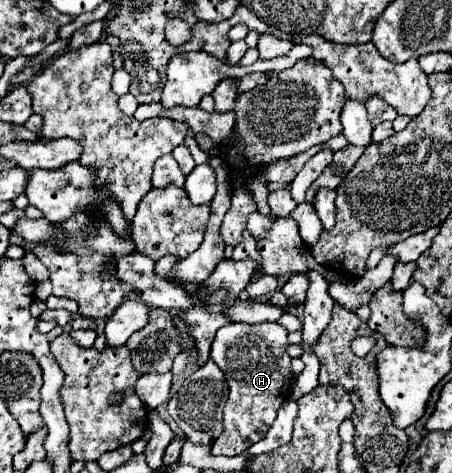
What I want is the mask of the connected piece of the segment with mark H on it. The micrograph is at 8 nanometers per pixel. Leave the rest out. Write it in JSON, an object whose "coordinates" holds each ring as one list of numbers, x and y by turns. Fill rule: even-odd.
{"coordinates":[[232,322,218,330,210,360,224,372,230,394,224,406,224,432,212,444,212,454,236,456,262,440,276,420,278,408,288,400,292,386,290,356,286,354,288,330,278,322,238,324]]}

